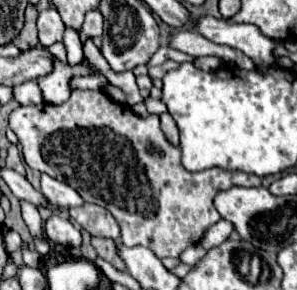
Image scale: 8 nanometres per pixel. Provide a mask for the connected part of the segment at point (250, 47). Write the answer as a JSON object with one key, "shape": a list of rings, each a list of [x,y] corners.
{"shape":[[[203,17],[197,23],[197,31],[217,45],[229,45],[233,49],[243,51],[247,57],[253,59],[257,67],[261,65],[275,65],[277,55],[275,49],[281,45],[269,37],[265,37],[259,27],[249,23],[225,23],[223,19]]]}

